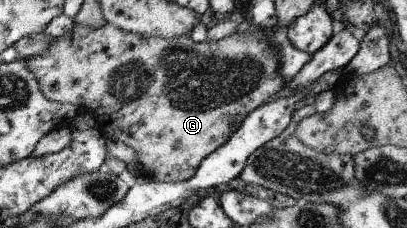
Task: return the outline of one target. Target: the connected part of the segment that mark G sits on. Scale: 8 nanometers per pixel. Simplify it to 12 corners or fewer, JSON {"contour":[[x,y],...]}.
{"contour":[[75,25],[21,59],[157,182],[286,85],[266,31]]}

